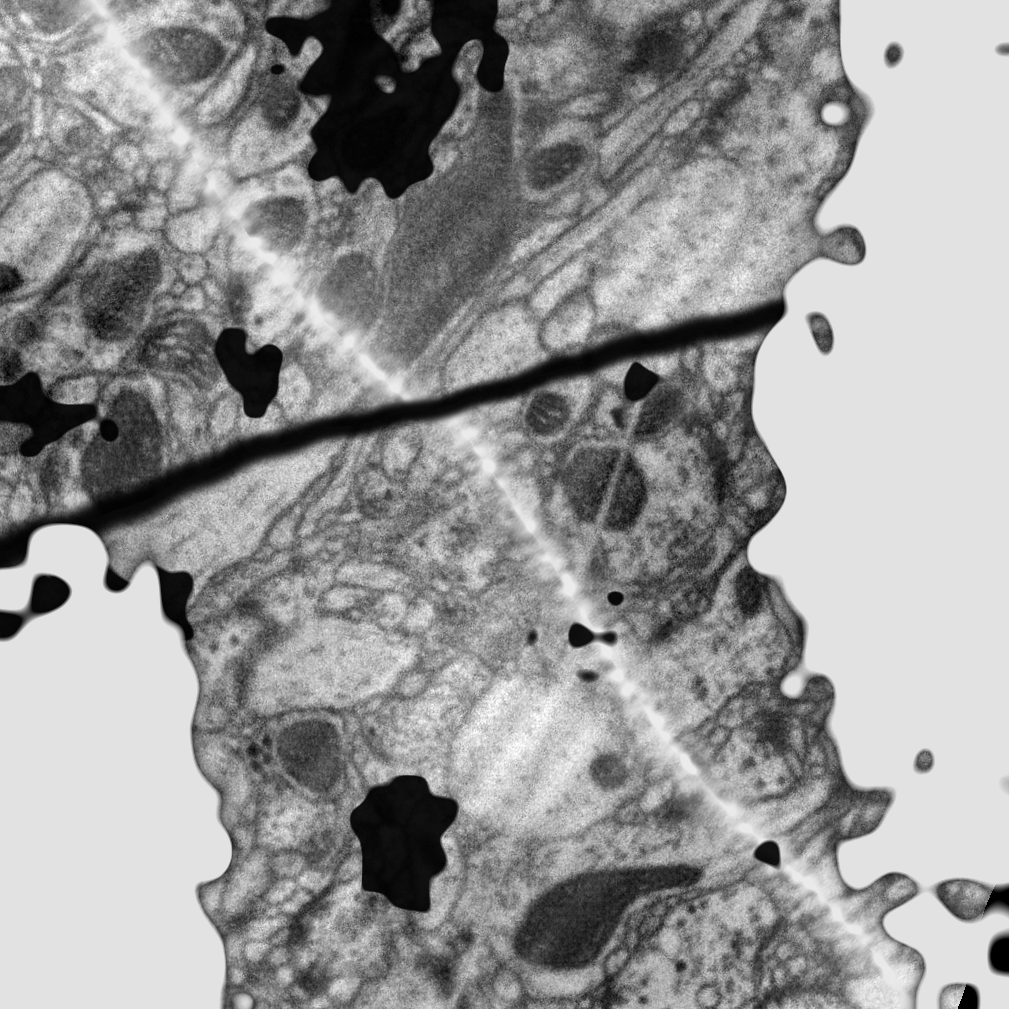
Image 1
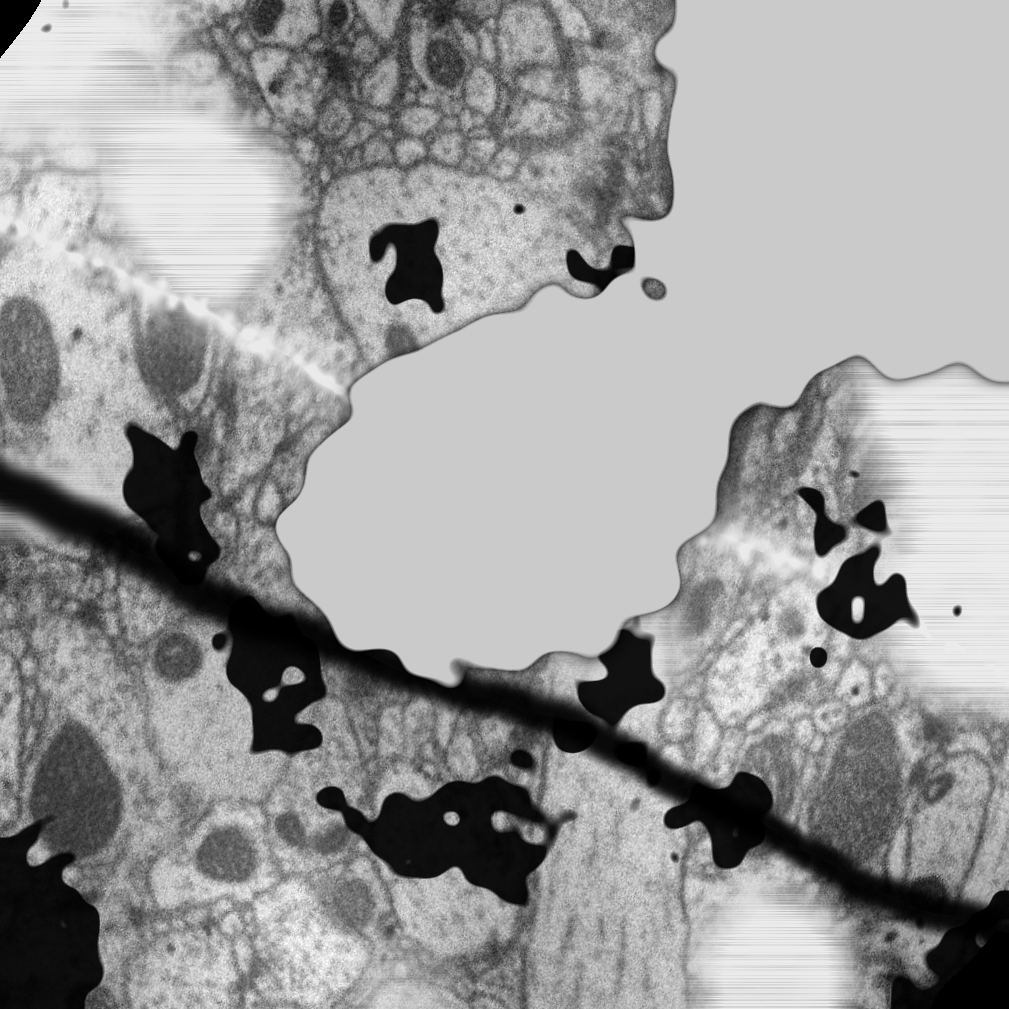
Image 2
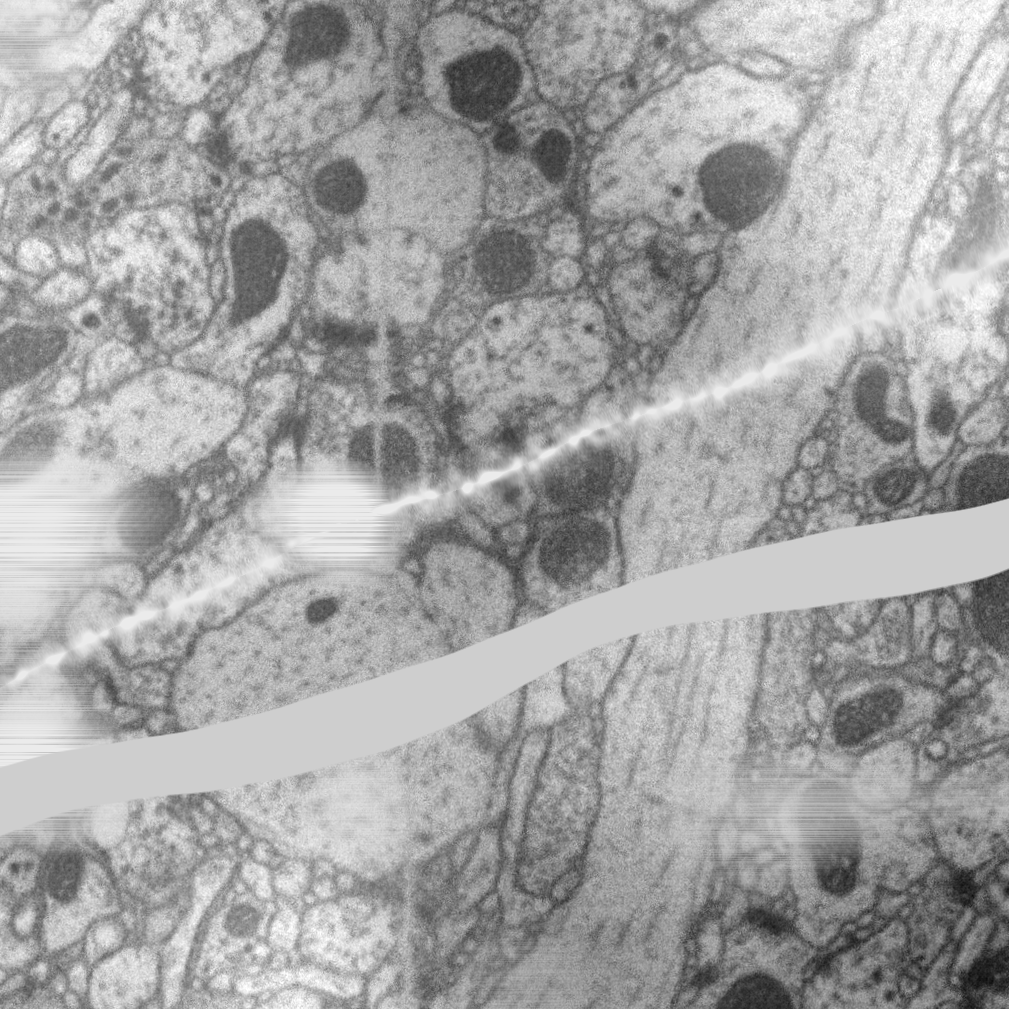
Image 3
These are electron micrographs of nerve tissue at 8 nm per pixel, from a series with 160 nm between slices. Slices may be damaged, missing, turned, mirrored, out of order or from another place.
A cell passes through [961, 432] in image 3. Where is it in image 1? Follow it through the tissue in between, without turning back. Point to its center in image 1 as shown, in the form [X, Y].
[72, 394]

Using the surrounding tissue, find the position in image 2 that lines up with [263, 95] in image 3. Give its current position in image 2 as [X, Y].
[67, 713]

